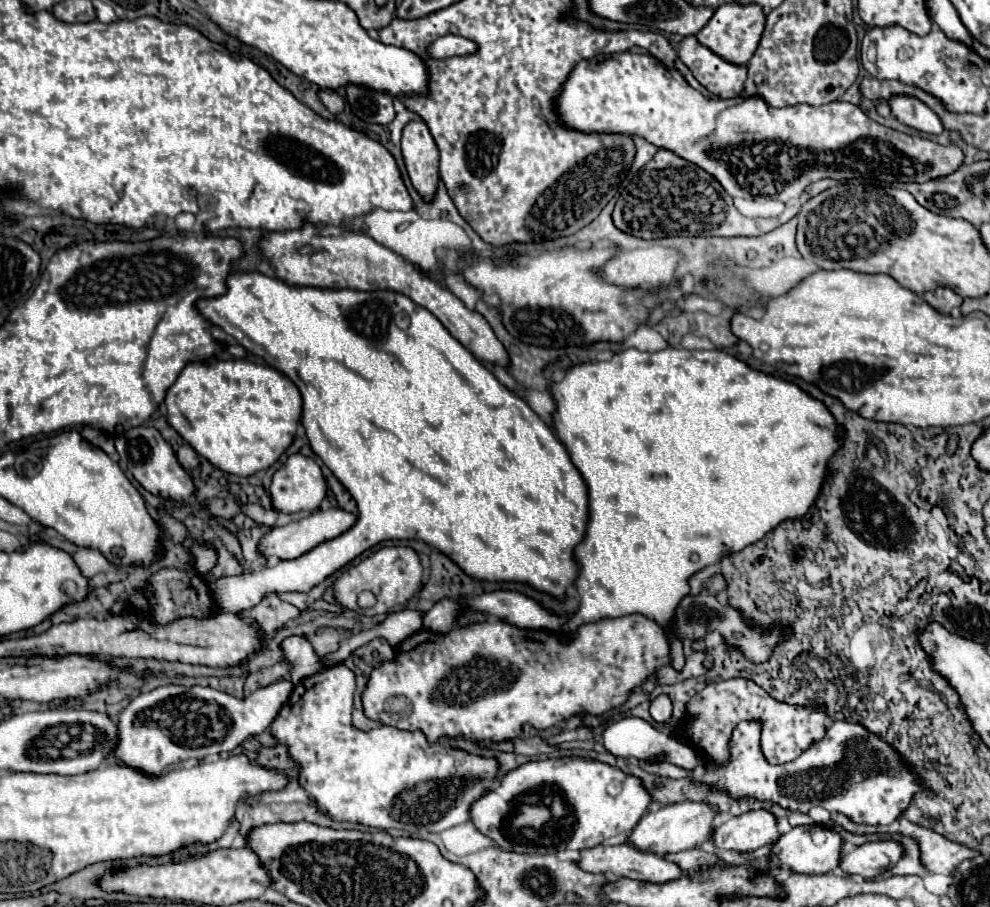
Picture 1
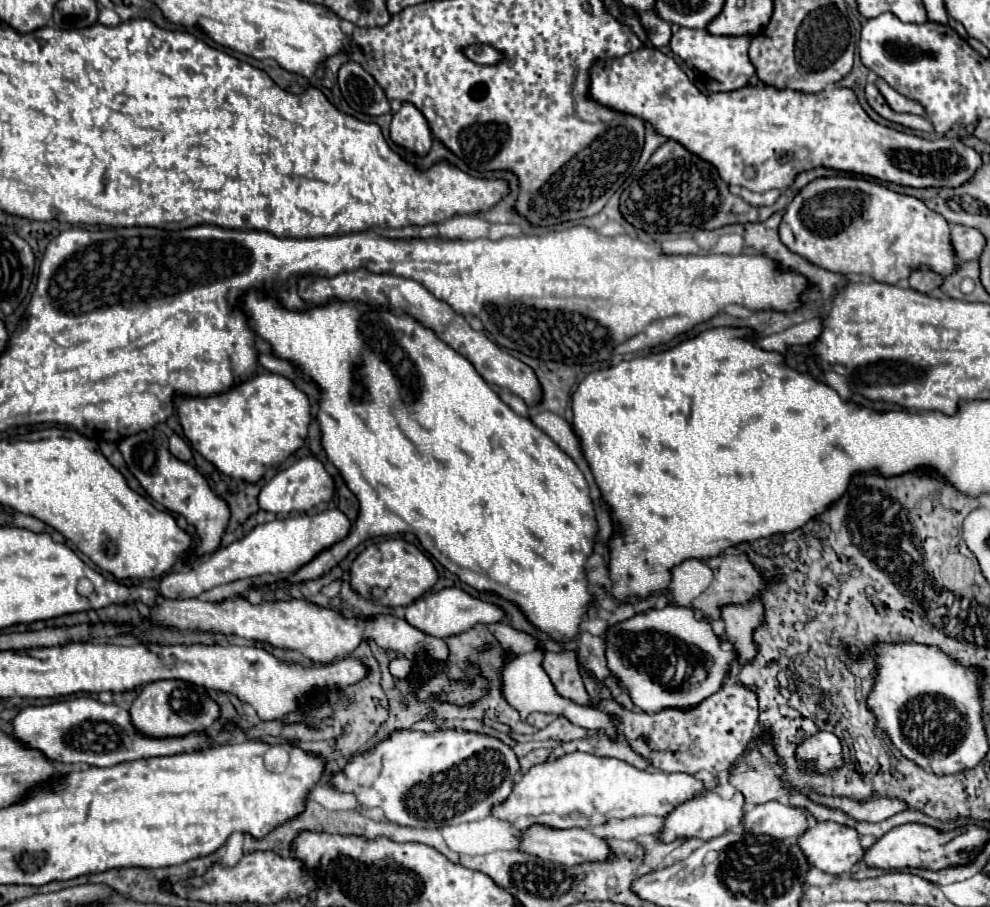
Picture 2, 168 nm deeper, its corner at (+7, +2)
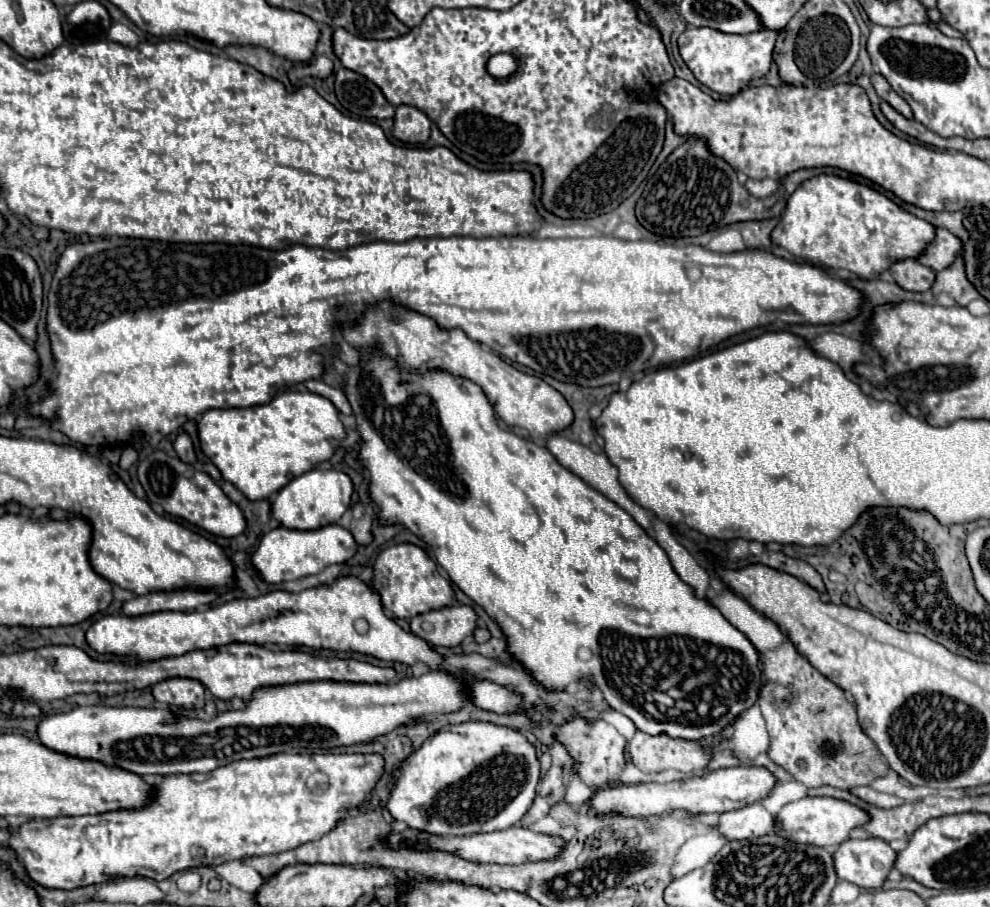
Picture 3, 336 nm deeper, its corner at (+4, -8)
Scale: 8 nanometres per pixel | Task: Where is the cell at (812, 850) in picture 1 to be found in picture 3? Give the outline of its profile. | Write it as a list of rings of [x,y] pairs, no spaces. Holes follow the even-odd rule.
[[[861,828],[852,830],[849,839],[833,852],[837,878],[853,882],[859,888],[879,888],[893,862],[895,850]]]

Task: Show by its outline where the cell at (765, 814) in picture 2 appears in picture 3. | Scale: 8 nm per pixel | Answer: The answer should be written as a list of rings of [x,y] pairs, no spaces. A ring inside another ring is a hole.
[[[801,798],[797,802],[785,804],[775,816],[777,830],[781,836],[797,844],[815,844],[815,846],[837,846],[849,838],[849,832],[857,826],[863,826],[869,816],[853,804],[833,800],[833,798]]]

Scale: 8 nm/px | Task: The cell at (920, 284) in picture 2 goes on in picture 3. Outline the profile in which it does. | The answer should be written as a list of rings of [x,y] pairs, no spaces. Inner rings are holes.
[[[901,260],[893,264],[889,272],[895,282],[909,292],[927,292],[927,288],[931,288],[931,280],[935,280],[935,272],[917,260]]]

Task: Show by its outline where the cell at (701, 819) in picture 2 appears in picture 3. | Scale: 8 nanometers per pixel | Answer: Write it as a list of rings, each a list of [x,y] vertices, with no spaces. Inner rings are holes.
[[[747,804],[747,808],[739,808],[735,812],[723,812],[715,830],[725,840],[747,840],[773,832],[775,820],[761,804]]]

